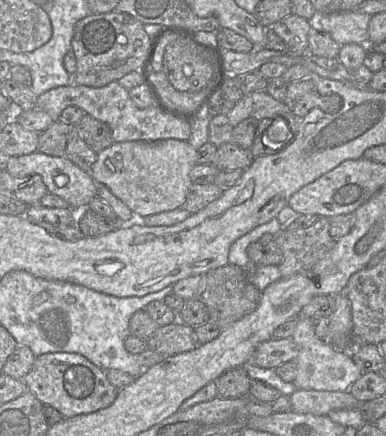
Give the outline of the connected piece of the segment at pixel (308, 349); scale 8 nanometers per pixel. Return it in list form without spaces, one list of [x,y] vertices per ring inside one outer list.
[[[298,319],[291,338],[298,347],[298,356],[294,360],[296,377],[293,381],[297,389],[346,392],[363,374],[353,362],[350,352],[337,351],[316,337],[310,319]]]

